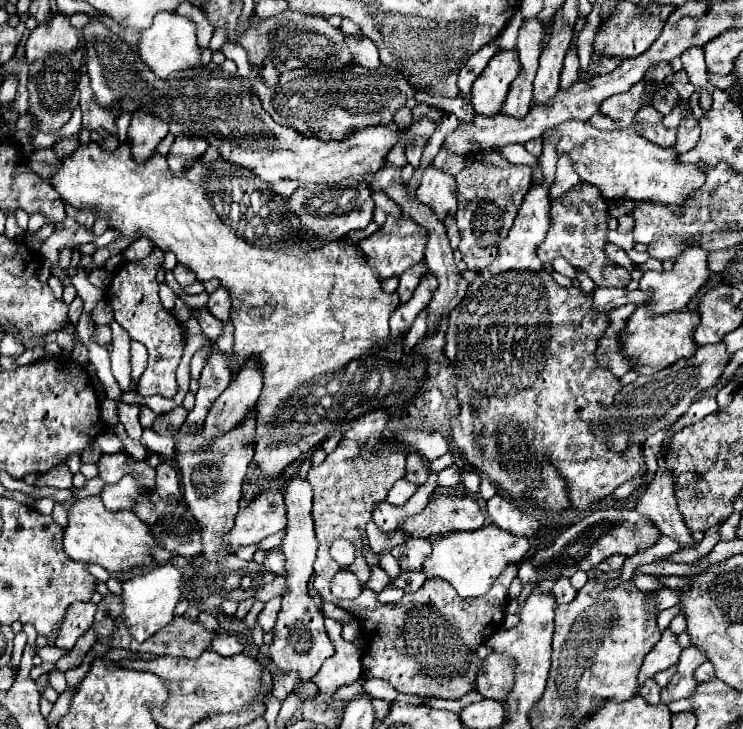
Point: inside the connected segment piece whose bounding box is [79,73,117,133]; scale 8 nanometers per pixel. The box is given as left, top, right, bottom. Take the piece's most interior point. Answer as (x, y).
(94, 116)

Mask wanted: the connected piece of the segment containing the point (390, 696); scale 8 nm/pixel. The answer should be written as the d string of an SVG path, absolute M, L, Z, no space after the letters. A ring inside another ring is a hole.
M369 678L363 681L362 686L365 692L369 693L372 697L387 700L387 701L400 701L403 703L411 703L411 705L419 705L423 699L415 697L415 695L402 694L393 691L393 687L389 682L378 679Z

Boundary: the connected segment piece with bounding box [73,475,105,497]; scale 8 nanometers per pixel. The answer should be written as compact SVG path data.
M97 475L95 479L91 479L83 489L73 489L75 491L75 497L85 497L85 495L101 495L105 487L105 481Z

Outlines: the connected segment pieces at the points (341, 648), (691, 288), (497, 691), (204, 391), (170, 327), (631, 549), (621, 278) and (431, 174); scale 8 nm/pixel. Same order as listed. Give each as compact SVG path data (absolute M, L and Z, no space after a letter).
M325 617L325 629L329 639L333 641L335 655L329 657L319 669L319 673L313 677L315 685L319 687L319 695L315 697L317 705L329 705L335 691L343 685L359 681L363 671L361 649L341 637L341 623Z
M691 245L675 261L675 265L673 265L671 271L663 271L663 273L659 273L659 271L645 271L643 277L641 277L641 281L639 281L639 287L641 289L653 289L653 297L647 301L647 305L651 307L651 313L659 315L659 313L669 313L669 311L685 309L687 303L699 293L699 289L707 283L707 279L711 275L707 257L709 257L709 251L705 247Z
M505 653L485 657L475 687L483 697L503 701L513 687L513 657L505 657Z
M211 345L211 353L207 357L207 365L203 367L201 379L199 379L199 391L197 391L197 403L193 411L187 415L187 421L183 423L185 429L189 427L201 427L209 407L213 401L225 391L225 387L231 381L231 371L227 367L225 353L217 349L217 345Z
M155 249L149 257L141 261L125 261L119 265L113 273L113 279L107 287L107 299L113 309L115 321L129 333L131 339L143 343L149 349L149 365L145 373L139 379L137 393L139 395L161 395L161 397L173 397L177 393L177 381L175 381L175 369L181 361L183 347L185 347L185 331L179 325L179 321L163 309L159 301L159 283L157 273L163 263L163 251Z
M599 507L585 515L579 523L573 523L563 529L563 533L559 533L559 537L549 549L541 549L527 561L519 563L519 579L521 583L539 583L545 579L571 577L577 569L589 571L593 565L615 553L633 557L639 551L645 551L647 547L657 543L659 537L661 531L657 529L657 525L653 525L653 521L645 521L645 517L641 517L635 507Z
M585 183L575 185L559 199L551 201L551 227L547 239L537 249L539 259L547 265L555 257L565 257L573 267L587 271L597 287L625 287L631 281L629 273L611 263L603 253L603 247L607 243L607 219L609 209L605 199L601 197L601 191Z
M433 163L423 171L423 181L417 189L417 199L429 205L437 217L443 221L447 215L455 215L457 211L457 187L455 177L437 169Z

